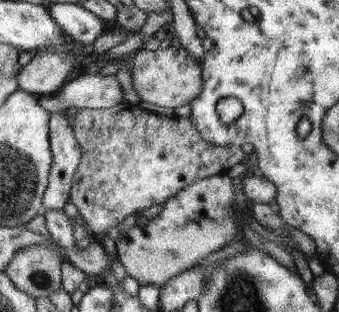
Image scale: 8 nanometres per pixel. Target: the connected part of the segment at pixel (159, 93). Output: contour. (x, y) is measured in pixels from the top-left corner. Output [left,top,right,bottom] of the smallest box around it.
[131,46,204,109]

